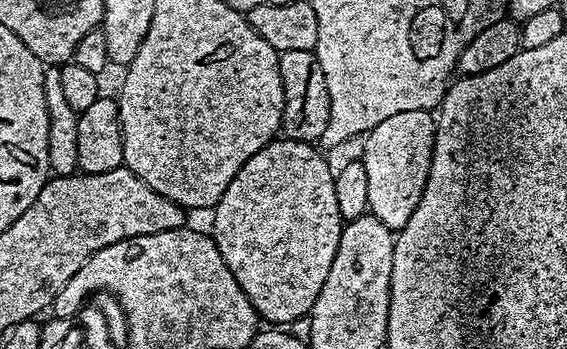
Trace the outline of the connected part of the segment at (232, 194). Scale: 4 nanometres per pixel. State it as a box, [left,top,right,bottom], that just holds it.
[210,138,342,326]

